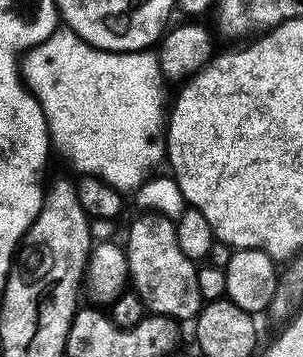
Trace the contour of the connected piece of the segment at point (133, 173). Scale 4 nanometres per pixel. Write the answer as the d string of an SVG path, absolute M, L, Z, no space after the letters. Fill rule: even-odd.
M67 25L57 26L56 32L22 56L22 78L44 110L49 132L60 142L79 174L100 178L121 193L135 192L157 170L166 155L162 138L162 122L166 103L160 97L160 60L155 54L142 51L100 51L84 42Z

